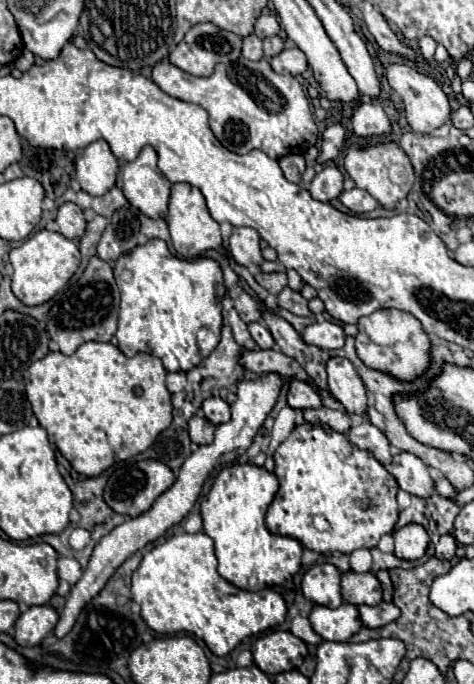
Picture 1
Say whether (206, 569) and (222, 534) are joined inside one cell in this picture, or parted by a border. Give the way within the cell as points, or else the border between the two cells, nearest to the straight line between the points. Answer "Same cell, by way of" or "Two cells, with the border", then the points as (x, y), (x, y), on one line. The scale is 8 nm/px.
Two cells, with the border (203, 530), (208, 537), (214, 540), (215, 554), (218, 560), (217, 570), (226, 581), (246, 591), (254, 592), (267, 588), (278, 589)

